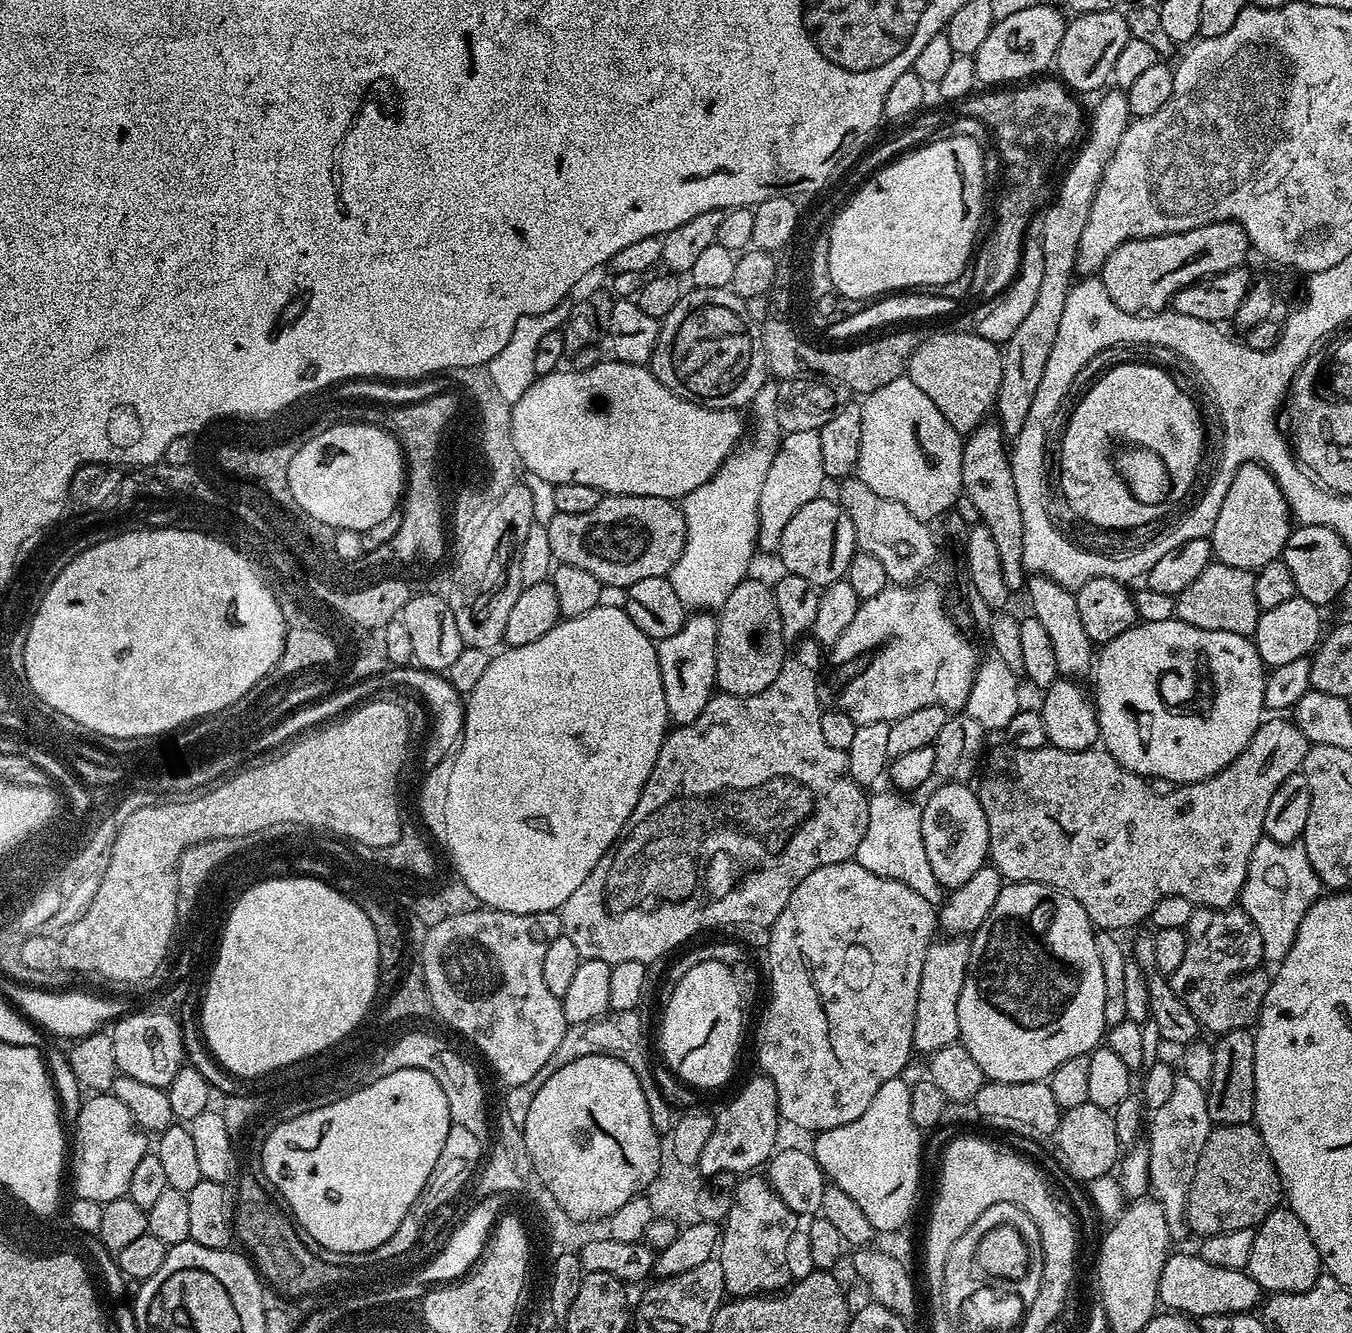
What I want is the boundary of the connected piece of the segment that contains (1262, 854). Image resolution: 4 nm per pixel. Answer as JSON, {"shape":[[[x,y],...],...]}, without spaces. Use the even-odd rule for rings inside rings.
{"shape":[[[1265,838],[1258,842],[1258,846],[1254,846],[1238,904],[1254,922],[1262,938],[1265,961],[1269,965],[1279,965],[1286,958],[1290,946],[1294,946],[1298,926],[1306,910],[1310,910],[1310,906],[1321,895],[1320,879],[1318,874],[1314,874],[1314,866],[1310,866],[1310,858],[1303,843],[1279,844]]]}

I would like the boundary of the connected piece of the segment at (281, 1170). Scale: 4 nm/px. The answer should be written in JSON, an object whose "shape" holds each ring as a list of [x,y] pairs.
{"shape":[[[394,1070],[392,1074],[386,1074],[385,1077],[370,1082],[366,1087],[342,1097],[341,1100],[330,1102],[329,1105],[324,1105],[320,1109],[310,1110],[309,1113],[299,1114],[296,1118],[282,1122],[259,1145],[259,1167],[264,1171],[273,1187],[280,1191],[282,1198],[286,1198],[286,1202],[290,1202],[290,1210],[294,1210],[294,1218],[298,1218],[298,1222],[302,1222],[302,1230],[313,1244],[335,1252],[372,1251],[392,1237],[394,1230],[398,1230],[398,1222],[402,1222],[402,1218],[406,1218],[410,1206],[414,1206],[418,1194],[422,1194],[422,1190],[426,1186],[426,1178],[430,1178],[430,1170],[434,1170],[434,1162],[438,1162],[438,1154],[442,1154],[442,1146],[446,1146],[446,1134],[452,1124],[446,1094],[442,1094],[442,1086],[438,1086],[435,1078],[426,1074],[426,1070]]]}

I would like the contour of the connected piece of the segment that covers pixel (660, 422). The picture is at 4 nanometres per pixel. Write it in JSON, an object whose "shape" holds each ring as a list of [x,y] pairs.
{"shape":[[[605,358],[601,364],[596,364],[593,368],[584,368],[581,372],[564,371],[557,370],[537,378],[526,390],[526,394],[522,394],[522,398],[518,398],[518,402],[511,405],[514,450],[517,451],[521,465],[527,471],[529,468],[538,479],[545,480],[548,486],[578,482],[581,486],[594,486],[600,493],[610,496],[653,496],[654,498],[679,501],[707,482],[741,443],[740,435],[744,432],[744,420],[740,417],[743,415],[737,409],[707,408],[704,404],[690,402],[686,398],[674,394],[666,386],[662,386],[662,382],[658,382],[651,367]]]}

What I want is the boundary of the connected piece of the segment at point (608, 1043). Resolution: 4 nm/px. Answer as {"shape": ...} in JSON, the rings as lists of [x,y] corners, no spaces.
{"shape":[[[609,1011],[608,1015],[600,1016],[597,1020],[569,1024],[566,1034],[562,1034],[562,1042],[558,1042],[554,1054],[550,1054],[550,1058],[542,1066],[542,1070],[538,1070],[536,1079],[532,1080],[532,1083],[528,1084],[526,1088],[519,1090],[518,1114],[522,1112],[524,1104],[534,1102],[534,1094],[538,1094],[542,1082],[546,1082],[546,1078],[550,1074],[554,1074],[554,1070],[562,1070],[562,1066],[566,1066],[566,1062],[574,1062],[578,1058],[587,1056],[618,1058],[622,1062],[626,1062],[626,1066],[630,1066],[630,1070],[634,1070],[638,1080],[644,1080],[644,1084],[648,1084],[648,1080],[657,1079],[657,1073],[652,1069],[651,1062],[648,1061],[648,1044],[644,1041],[644,1024],[640,1021],[640,1015],[639,1011]]]}

